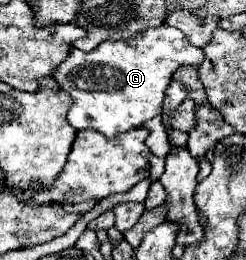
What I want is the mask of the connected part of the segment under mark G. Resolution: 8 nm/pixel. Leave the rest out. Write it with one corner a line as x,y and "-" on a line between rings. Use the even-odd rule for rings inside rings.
160,25
136,33
130,39
102,41
88,53
72,49
66,61
52,71
52,77
74,101
68,109
68,123
74,129
96,129
106,137
114,137
142,127
148,119
160,115
164,91
176,67
198,67
204,59
202,55
202,49
190,45
184,33
168,25

